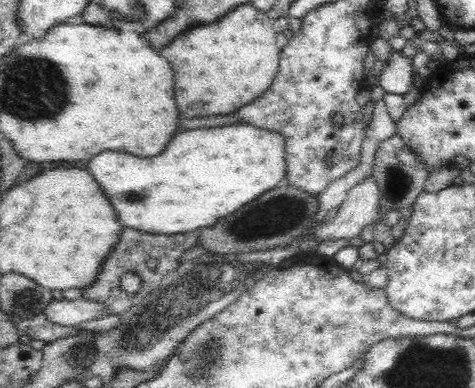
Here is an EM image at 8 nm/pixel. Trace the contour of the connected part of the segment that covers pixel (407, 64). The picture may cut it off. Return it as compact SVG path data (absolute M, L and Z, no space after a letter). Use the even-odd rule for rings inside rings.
M392 50L377 80L385 92L406 96L413 89L413 74L412 59Z

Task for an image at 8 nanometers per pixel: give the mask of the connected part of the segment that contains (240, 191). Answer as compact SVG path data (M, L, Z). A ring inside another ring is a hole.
M234 123L216 128L200 128L176 134L166 150L152 158L136 158L124 152L102 152L88 162L88 170L112 203L118 220L153 235L184 234L216 224L220 218L236 212L256 196L272 190L286 177L284 135L251 124Z

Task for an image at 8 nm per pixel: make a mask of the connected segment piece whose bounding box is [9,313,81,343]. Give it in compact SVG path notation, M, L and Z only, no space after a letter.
M44 313L25 320L10 316L9 319L15 324L20 336L26 334L27 336L30 336L31 340L41 340L44 343L50 343L59 339L81 334L81 330L78 328L70 326L64 327L52 323Z

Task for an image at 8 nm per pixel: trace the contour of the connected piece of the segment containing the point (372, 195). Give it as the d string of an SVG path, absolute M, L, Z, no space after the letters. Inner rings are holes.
M373 175L362 179L358 184L350 188L344 202L339 206L335 217L322 227L312 231L312 237L314 237L318 243L332 239L350 239L358 236L364 226L373 224L375 245L378 248L392 248L396 242L396 237L392 234L391 228L388 227L382 219L382 216L379 216L379 198L379 188L377 187L377 182Z

